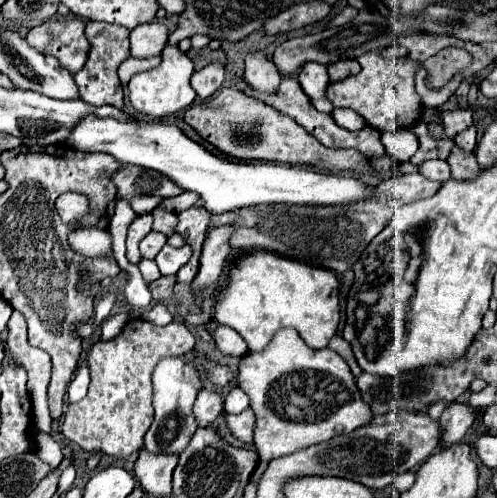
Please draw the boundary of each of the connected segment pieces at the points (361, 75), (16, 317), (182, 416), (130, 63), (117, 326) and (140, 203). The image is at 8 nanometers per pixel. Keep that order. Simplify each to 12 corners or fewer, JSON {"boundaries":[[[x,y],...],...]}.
{"boundaries":[[[364,52],[326,98],[380,132],[420,120],[420,62]],[[22,314],[8,322],[6,350],[26,368],[36,430],[52,432],[50,356],[28,344]],[[182,356],[152,374],[154,422],[144,448],[180,454],[198,430],[206,380]],[[160,54],[152,58],[126,58],[118,68],[122,84],[134,74],[158,66]],[[124,312],[102,322],[102,340],[112,340],[128,322]],[[135,196],[130,200],[134,212],[150,213],[163,198]]]}

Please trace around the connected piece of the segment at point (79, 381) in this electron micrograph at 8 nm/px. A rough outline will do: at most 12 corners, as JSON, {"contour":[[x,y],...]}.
{"contour":[[84,358],[68,386],[68,400],[78,402],[90,384],[90,366]]}

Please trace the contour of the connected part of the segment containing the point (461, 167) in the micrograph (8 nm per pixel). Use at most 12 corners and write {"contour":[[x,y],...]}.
{"contour":[[454,146],[448,156],[454,178],[480,172],[474,152]]}

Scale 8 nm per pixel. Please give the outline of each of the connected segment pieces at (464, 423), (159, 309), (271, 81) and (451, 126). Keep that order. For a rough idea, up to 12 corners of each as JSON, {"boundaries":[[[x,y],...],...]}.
{"boundaries":[[[448,404],[440,416],[444,446],[462,440],[480,410]],[[162,302],[144,310],[142,318],[164,326],[172,322],[172,314]],[[262,50],[248,52],[244,78],[260,92],[274,92],[280,72]],[[472,110],[442,112],[449,138],[470,127]]]}

